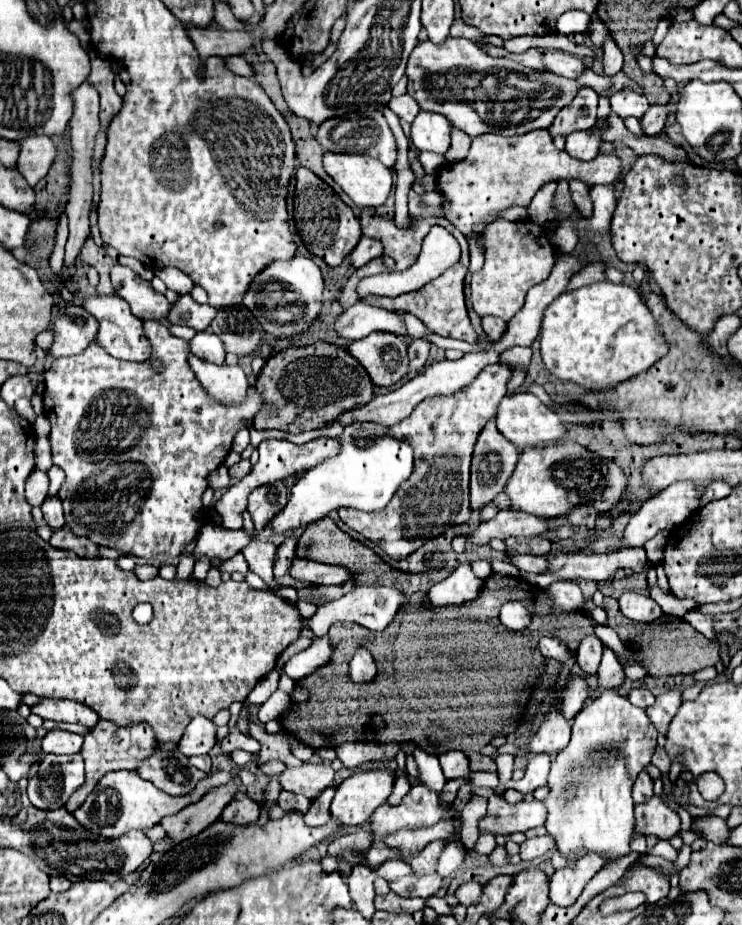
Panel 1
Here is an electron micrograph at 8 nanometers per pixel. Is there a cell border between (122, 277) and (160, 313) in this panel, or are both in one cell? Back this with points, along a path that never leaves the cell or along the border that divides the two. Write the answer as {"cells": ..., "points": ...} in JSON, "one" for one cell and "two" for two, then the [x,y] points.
{"cells":"one","points":[[138,292]]}

